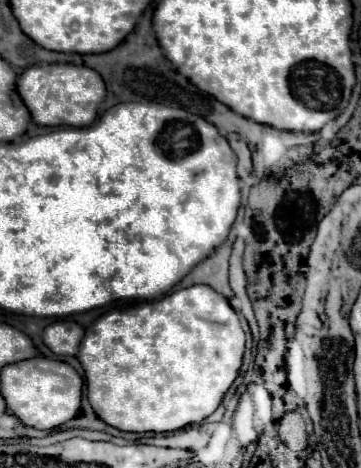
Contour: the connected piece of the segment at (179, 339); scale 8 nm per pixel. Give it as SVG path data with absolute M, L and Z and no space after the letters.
M195 284L157 302L105 314L87 328L77 358L85 370L89 402L103 422L125 432L173 432L203 422L217 410L239 374L243 352L245 332L227 298L211 286Z

